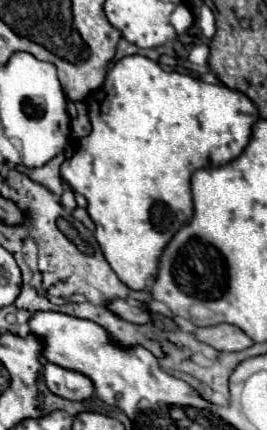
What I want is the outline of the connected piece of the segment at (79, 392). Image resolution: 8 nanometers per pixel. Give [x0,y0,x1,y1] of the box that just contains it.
[43,362,95,400]

